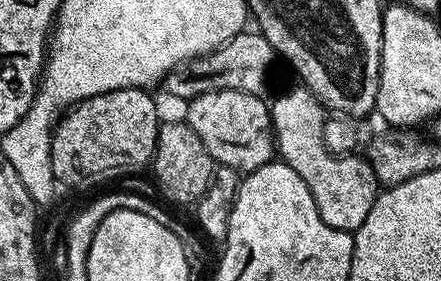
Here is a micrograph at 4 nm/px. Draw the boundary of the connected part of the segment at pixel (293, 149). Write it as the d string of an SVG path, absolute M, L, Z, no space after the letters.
M296 84L293 90L271 99L272 132L274 146L278 151L279 161L284 162L302 180L306 180L306 188L314 196L314 204L318 208L318 216L330 224L330 228L338 228L354 232L366 220L370 208L374 208L374 200L382 187L374 174L374 168L367 157L356 158L355 153L332 154L322 140L322 128L326 117L325 107L303 84Z

